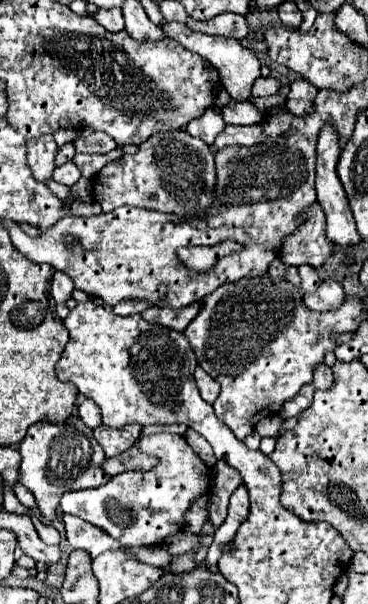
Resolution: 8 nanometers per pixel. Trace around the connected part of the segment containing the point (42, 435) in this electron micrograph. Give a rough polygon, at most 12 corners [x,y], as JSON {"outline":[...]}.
{"outline":[[73,413],[31,425],[19,483],[45,521],[65,493],[101,487],[107,457]]}

